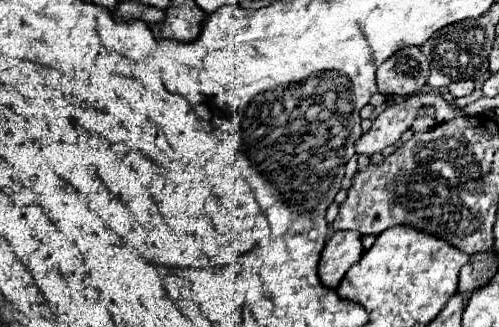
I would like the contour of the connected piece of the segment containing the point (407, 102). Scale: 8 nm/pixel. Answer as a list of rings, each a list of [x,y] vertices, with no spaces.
[[[409,96],[399,104],[387,106],[375,120],[369,132],[365,132],[357,144],[355,144],[355,154],[361,156],[371,156],[375,152],[381,152],[383,148],[395,144],[401,134],[411,126],[415,120],[415,110],[427,104],[437,104],[441,102],[441,96]]]

